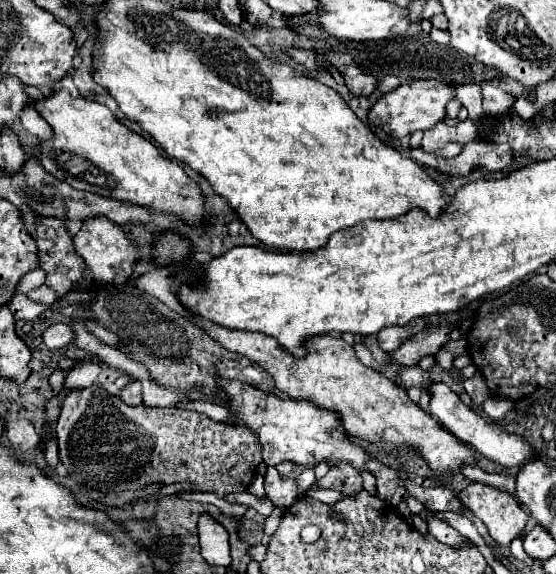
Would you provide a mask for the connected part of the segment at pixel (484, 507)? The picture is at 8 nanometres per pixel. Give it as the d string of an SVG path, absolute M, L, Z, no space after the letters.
M471 483L461 489L457 497L475 517L487 525L491 539L501 547L509 547L515 537L523 535L529 515L507 491Z

